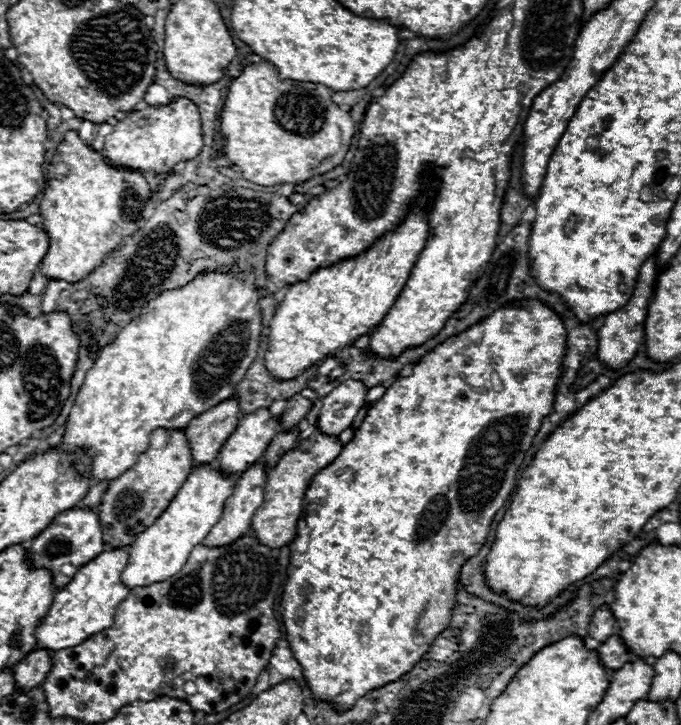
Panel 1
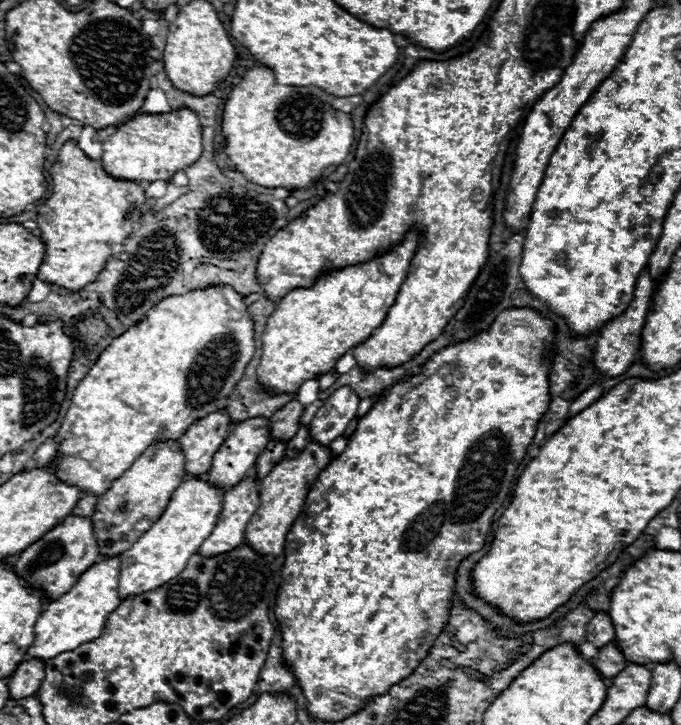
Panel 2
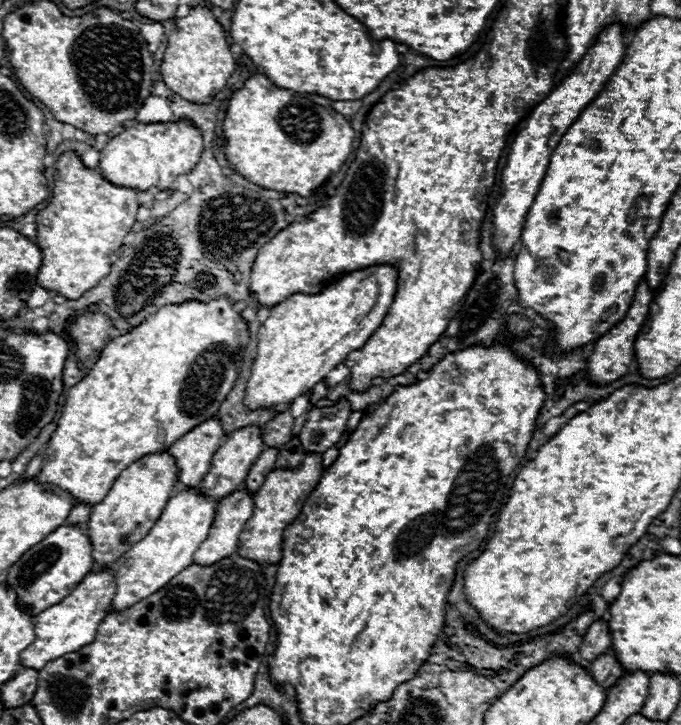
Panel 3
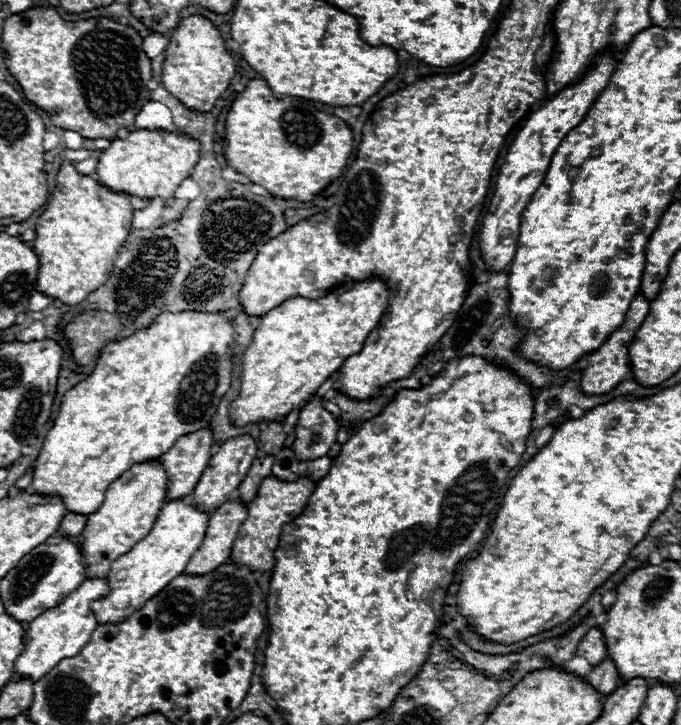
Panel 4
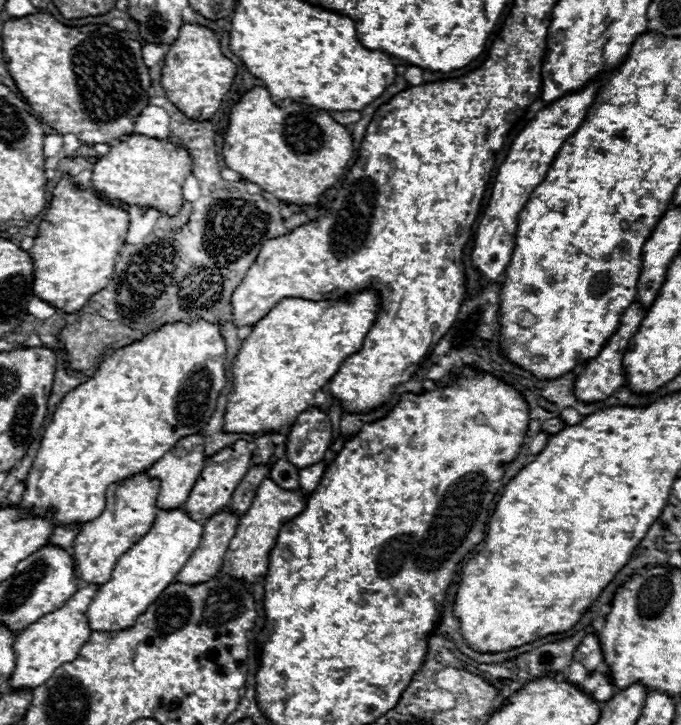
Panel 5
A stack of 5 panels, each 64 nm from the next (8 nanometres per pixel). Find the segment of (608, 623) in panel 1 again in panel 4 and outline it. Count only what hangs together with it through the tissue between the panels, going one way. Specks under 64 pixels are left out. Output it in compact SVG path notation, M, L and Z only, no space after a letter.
M592 628L592 630L580 640L580 646L578 646L576 656L586 658L586 660L590 662L590 666L598 666L598 662L602 662L602 660L608 656L600 628Z

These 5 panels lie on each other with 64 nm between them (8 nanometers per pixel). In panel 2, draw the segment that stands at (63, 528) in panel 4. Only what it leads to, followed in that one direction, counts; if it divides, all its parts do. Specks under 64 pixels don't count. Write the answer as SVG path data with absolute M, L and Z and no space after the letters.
M82 498L82 500L78 500L78 504L72 510L72 514L76 514L76 516L90 516L90 514L94 514L94 504L96 502L98 502L98 498Z

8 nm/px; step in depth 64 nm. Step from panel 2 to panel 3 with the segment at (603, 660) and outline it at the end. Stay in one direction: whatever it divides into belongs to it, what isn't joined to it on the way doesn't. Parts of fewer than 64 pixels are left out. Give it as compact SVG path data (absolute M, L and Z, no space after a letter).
M606 652L606 654L598 656L598 658L592 662L590 674L592 674L592 678L594 678L604 690L608 690L608 688L612 688L612 686L622 678L624 670L622 670L622 666L618 664L618 660L616 660L610 652Z

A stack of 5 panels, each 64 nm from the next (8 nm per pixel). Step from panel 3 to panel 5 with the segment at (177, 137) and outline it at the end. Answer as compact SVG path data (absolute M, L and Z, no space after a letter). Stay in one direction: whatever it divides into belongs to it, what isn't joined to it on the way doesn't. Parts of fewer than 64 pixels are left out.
M140 134L128 136L124 142L116 142L116 146L110 148L106 156L102 156L94 166L92 166L92 188L100 192L100 196L108 202L120 202L122 206L140 206L140 208L156 208L160 214L176 216L184 204L182 198L182 186L186 176L192 174L192 158L186 150L176 150L174 144L164 142L164 140L154 140L154 138L144 138Z

